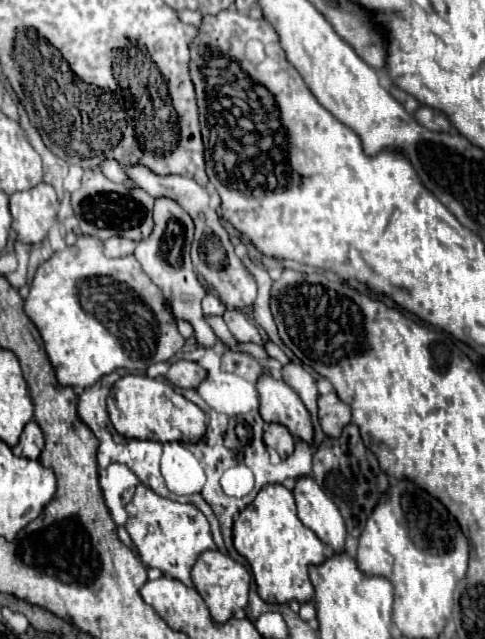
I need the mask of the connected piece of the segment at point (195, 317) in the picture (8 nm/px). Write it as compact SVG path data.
M158 197L154 205L154 231L148 239L142 239L136 245L134 257L142 265L144 273L152 279L152 283L158 285L158 289L164 293L168 309L174 313L174 317L188 321L194 327L194 337L198 345L204 349L210 349L216 343L216 335L208 325L200 307L200 301L206 295L206 291L198 283L196 271L190 261L192 237L194 237L194 221L190 219L190 215L186 215L186 211L182 211L182 207L174 203L174 199Z

